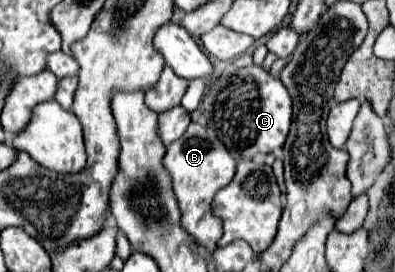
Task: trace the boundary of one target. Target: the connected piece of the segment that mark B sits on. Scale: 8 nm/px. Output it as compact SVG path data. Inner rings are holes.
M190 123L186 133L168 145L164 167L168 169L174 181L174 193L182 209L182 227L200 245L206 245L210 251L214 251L216 241L222 235L222 223L212 213L212 199L222 187L226 187L232 181L236 173L236 161L232 159L224 143L212 133L208 133L208 127L200 123Z

